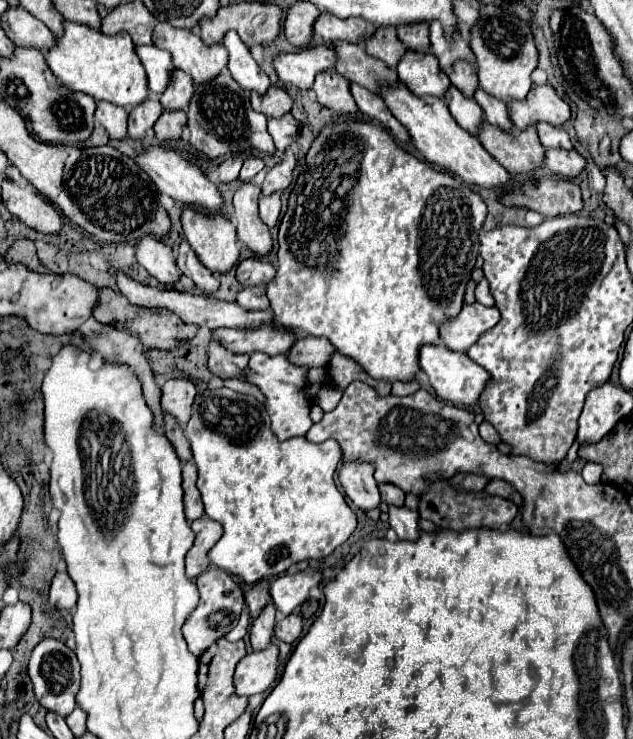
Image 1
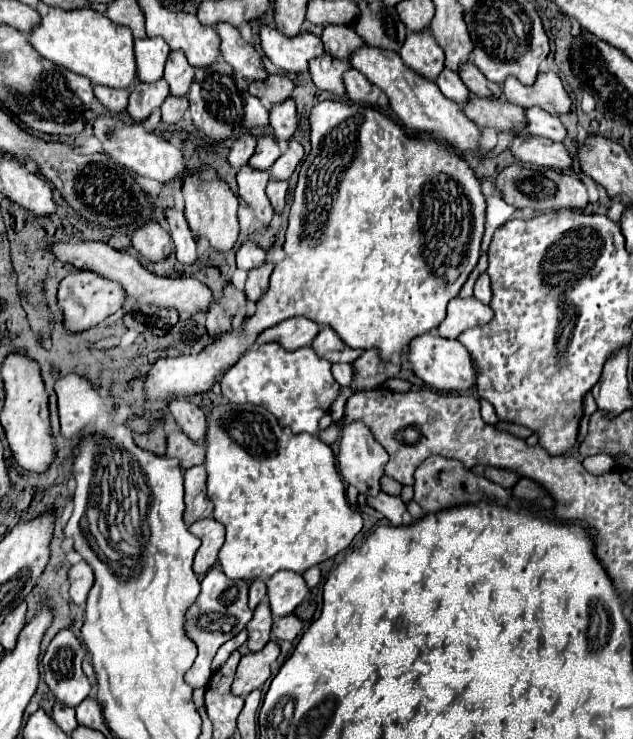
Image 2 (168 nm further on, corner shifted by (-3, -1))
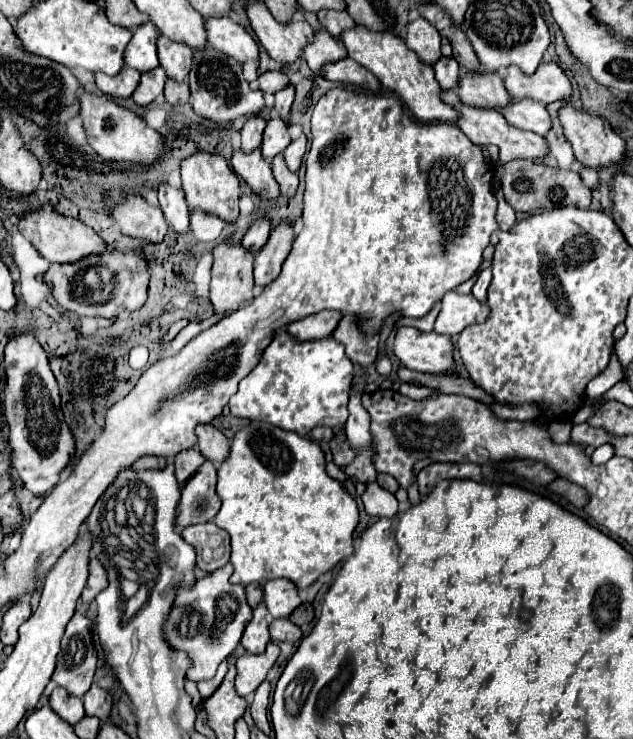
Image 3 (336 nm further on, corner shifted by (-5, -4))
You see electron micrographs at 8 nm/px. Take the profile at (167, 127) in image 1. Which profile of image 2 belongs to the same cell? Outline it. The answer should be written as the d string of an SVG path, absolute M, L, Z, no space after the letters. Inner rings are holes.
M168 96L160 110L162 110L162 122L176 124L182 118L182 114L188 110L188 98L186 96Z

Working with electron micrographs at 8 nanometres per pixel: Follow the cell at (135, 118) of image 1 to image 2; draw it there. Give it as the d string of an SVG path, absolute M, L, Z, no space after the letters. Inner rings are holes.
M164 78L146 84L140 82L134 86L134 90L130 92L130 100L128 100L128 112L136 122L144 122L154 108L162 106L164 98L170 94L168 90L168 82Z

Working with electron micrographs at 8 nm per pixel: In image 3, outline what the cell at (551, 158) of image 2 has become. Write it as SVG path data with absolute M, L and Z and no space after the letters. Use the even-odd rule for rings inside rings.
M442 91L442 99L450 105L454 105L462 117L458 119L458 127L462 129L462 133L474 143L474 145L498 145L500 149L500 165L502 163L508 163L508 161L514 161L514 159L530 159L530 161L536 161L536 159L544 159L550 151L548 147L548 141L546 137L542 135L536 135L532 131L520 131L512 125L508 125L508 121L504 121L504 115L498 113L498 111L490 111L490 109L476 109L476 107L468 107L468 105L462 105L456 91Z

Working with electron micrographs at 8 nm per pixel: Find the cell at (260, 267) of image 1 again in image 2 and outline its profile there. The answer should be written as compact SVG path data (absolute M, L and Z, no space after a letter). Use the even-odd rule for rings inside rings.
M246 240L236 252L236 264L242 270L252 270L262 262L266 262L266 252L254 240Z

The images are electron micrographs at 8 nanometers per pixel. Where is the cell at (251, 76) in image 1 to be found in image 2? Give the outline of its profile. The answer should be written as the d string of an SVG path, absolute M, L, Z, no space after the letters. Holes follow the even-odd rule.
M220 22L216 26L216 32L220 36L220 52L224 60L232 64L234 70L238 70L238 74L242 74L244 78L252 78L252 80L262 80L268 76L260 54L254 50L250 42L246 42L240 36L238 28L234 28L232 24Z

